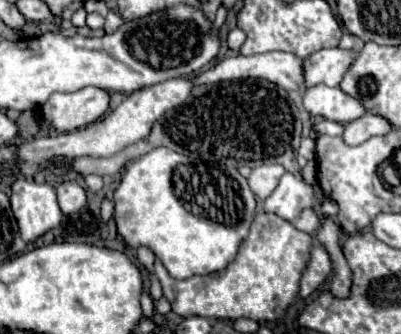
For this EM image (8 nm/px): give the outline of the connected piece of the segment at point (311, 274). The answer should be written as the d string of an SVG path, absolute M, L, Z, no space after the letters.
M324 246L312 248L312 260L310 260L306 272L302 274L300 298L310 296L320 284L326 282L326 278L330 278L330 274L332 274L332 262L330 262L326 248Z

